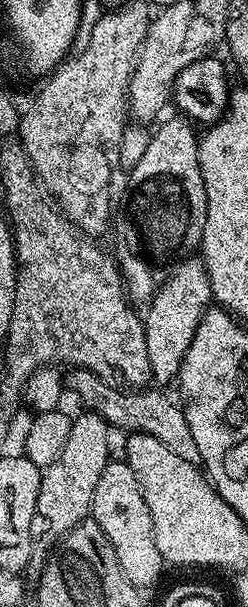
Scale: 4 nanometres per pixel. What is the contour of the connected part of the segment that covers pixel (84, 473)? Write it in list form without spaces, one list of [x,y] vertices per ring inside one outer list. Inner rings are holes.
[[[89,412],[73,415],[72,433],[60,452],[60,460],[42,470],[42,483],[38,493],[37,517],[46,525],[50,534],[64,536],[72,528],[87,521],[94,509],[96,484],[100,484],[100,472],[104,472],[107,462],[111,461],[110,433],[112,427],[99,414]]]

